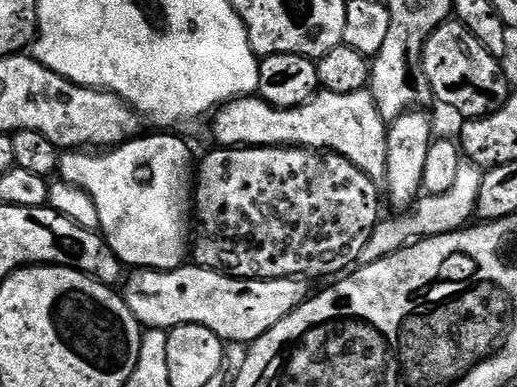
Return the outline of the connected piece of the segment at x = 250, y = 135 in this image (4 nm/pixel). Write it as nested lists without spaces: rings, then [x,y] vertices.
[[[321,89],[306,104],[278,108],[262,97],[233,98],[211,115],[212,134],[224,148],[298,146],[340,154],[373,180],[384,177],[388,127],[372,99],[371,89],[343,94]]]

